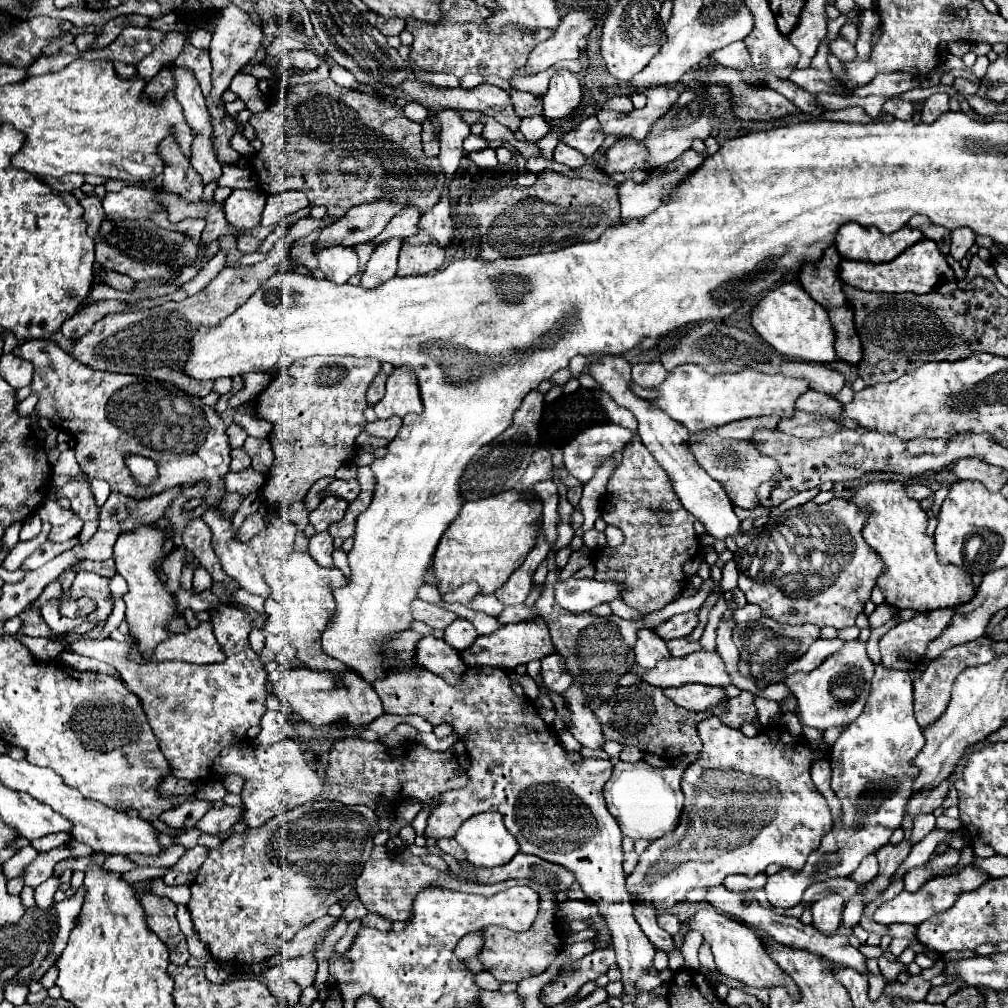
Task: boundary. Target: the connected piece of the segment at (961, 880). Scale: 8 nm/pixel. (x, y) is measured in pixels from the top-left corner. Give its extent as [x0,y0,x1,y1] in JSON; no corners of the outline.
[873,869,987,925]

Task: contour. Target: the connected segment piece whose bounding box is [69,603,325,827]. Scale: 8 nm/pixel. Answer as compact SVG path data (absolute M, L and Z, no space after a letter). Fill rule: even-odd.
M219 603L211 615L211 625L217 641L227 653L225 661L213 665L181 661L139 663L131 657L131 643L119 643L115 639L81 637L75 639L69 649L109 663L121 673L125 685L141 699L149 725L159 739L167 761L171 761L169 765L175 777L207 781L239 773L245 779L241 793L245 811L249 813L245 823L249 827L261 827L277 813L319 797L325 781L309 769L297 743L293 751L277 751L277 745L253 749L245 735L251 725L259 725L267 711L267 673L259 655L247 641L247 635L253 629L253 617L247 607L239 603ZM259 757L263 763L259 763Z

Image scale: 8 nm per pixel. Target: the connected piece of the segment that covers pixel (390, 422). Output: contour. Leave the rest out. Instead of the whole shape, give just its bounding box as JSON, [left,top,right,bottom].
[363,417,401,441]

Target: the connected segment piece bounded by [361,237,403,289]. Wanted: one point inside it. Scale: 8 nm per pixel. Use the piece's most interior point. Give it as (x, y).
(382, 266)

